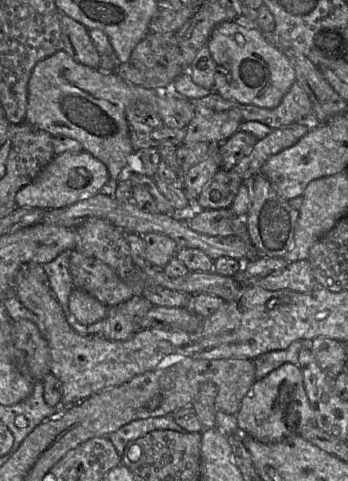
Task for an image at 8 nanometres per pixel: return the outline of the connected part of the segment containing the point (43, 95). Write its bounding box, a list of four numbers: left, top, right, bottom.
[25,50,196,187]

